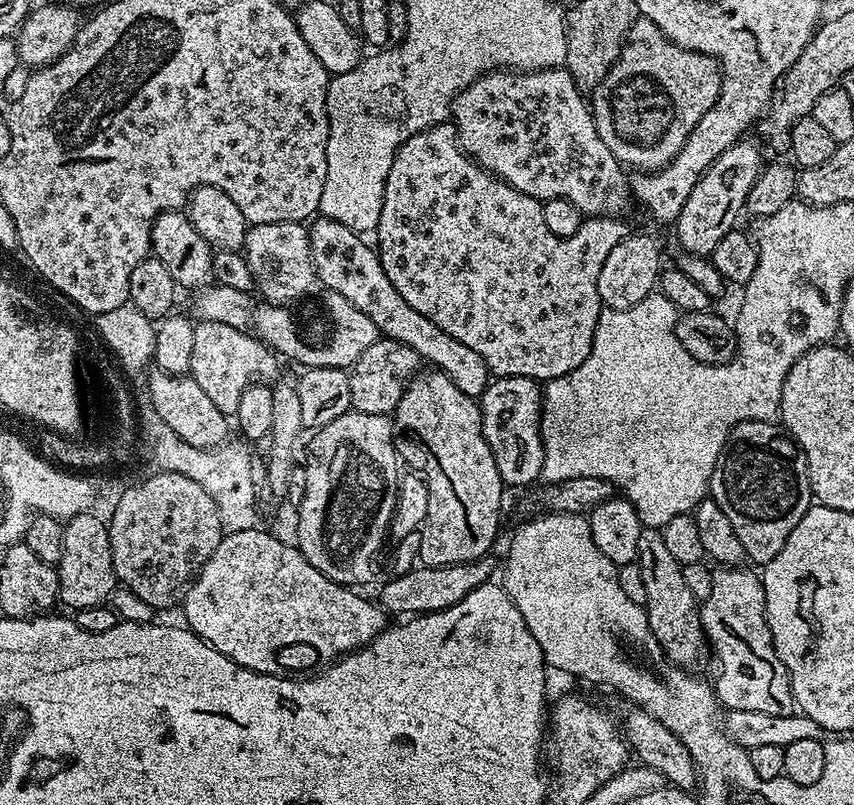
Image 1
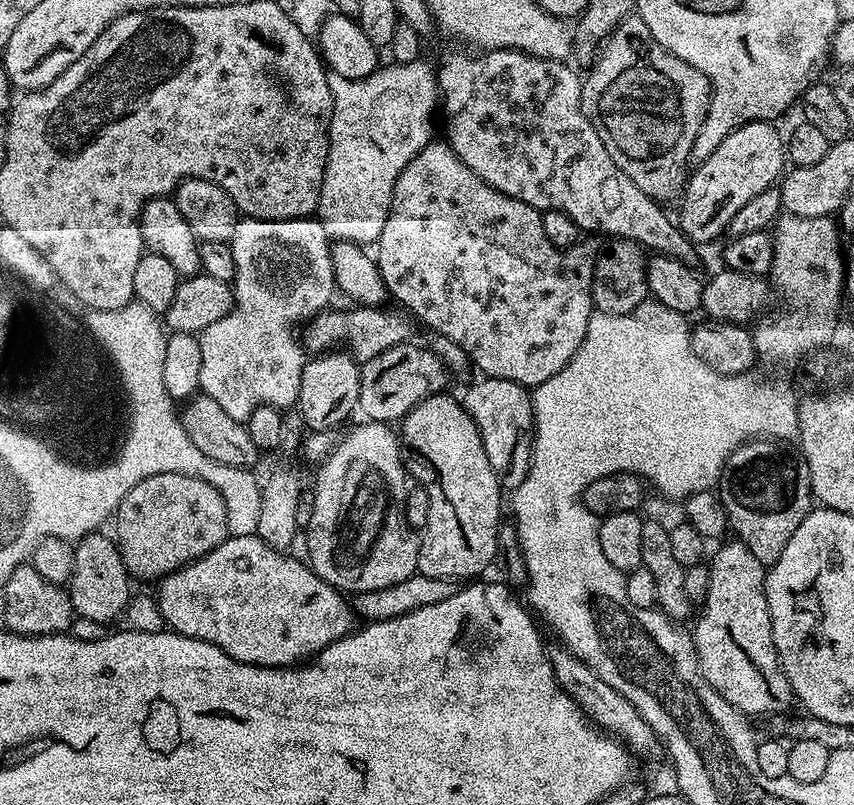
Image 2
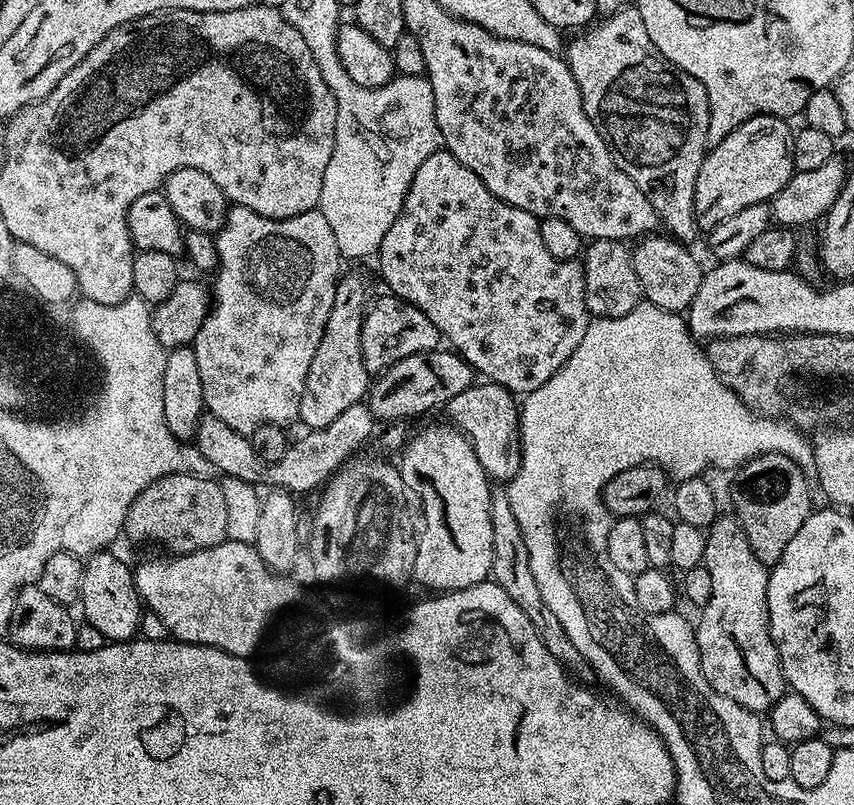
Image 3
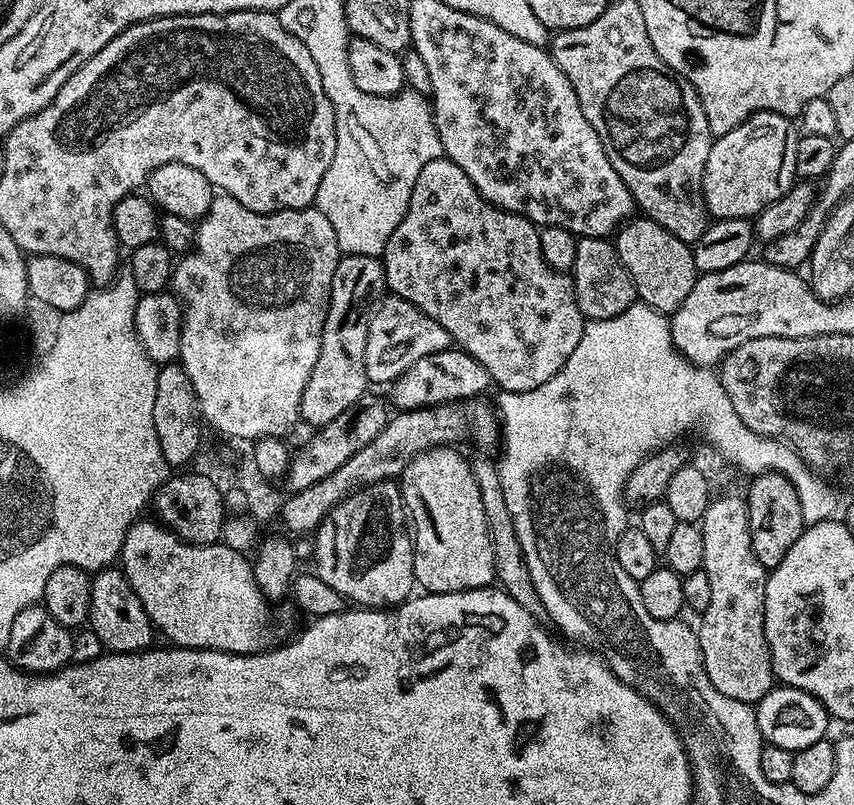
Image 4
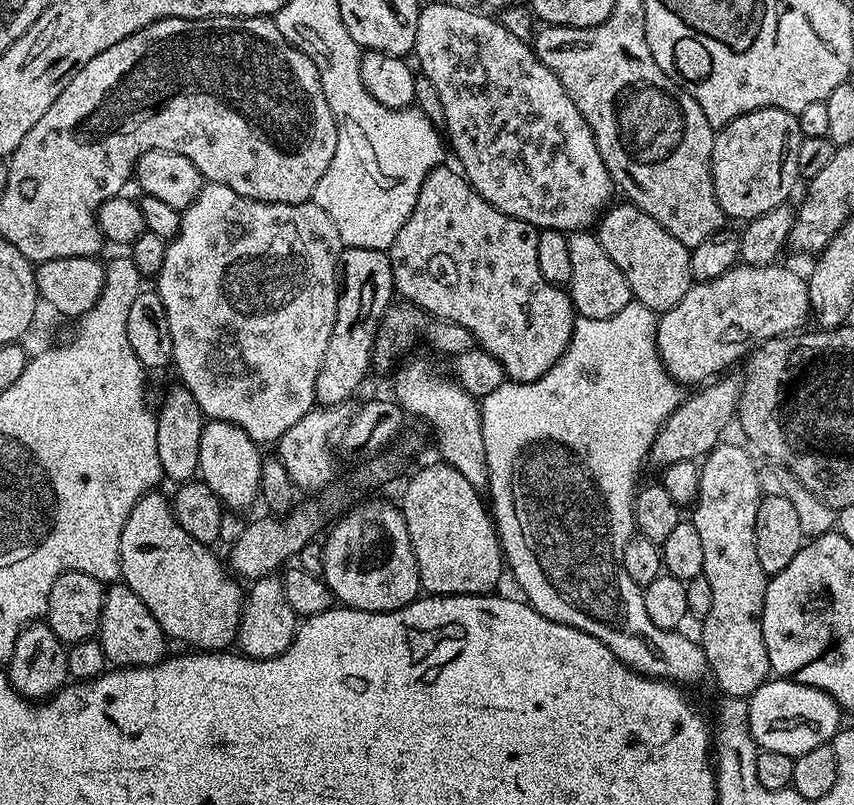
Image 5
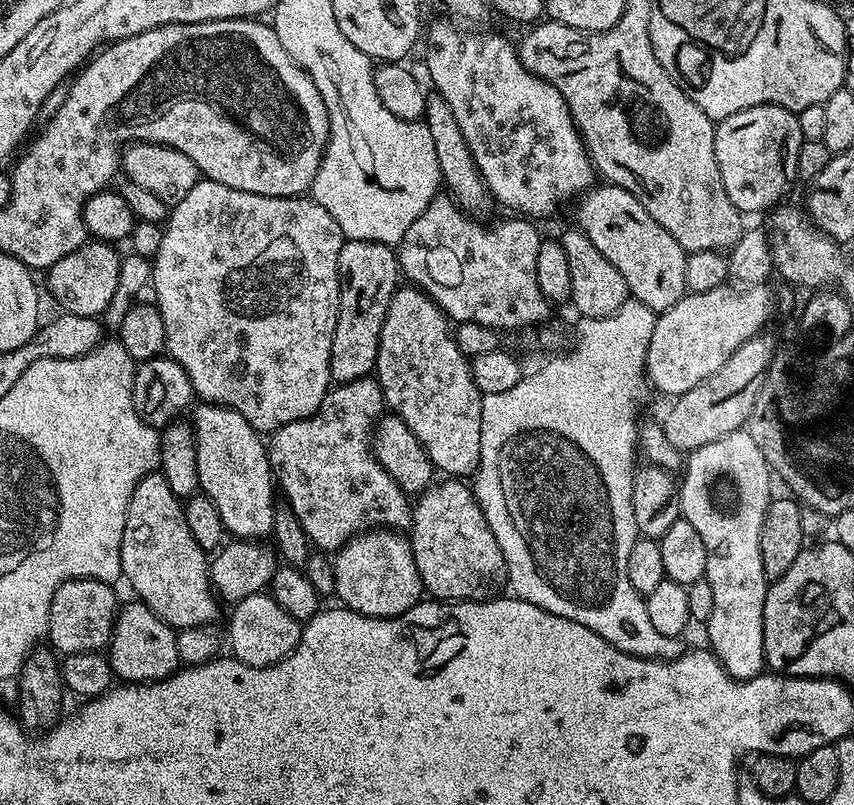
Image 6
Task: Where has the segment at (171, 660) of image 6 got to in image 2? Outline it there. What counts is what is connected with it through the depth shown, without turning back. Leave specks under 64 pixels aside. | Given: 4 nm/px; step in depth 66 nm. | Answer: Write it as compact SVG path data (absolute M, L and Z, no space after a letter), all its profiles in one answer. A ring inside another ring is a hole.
M100 530L91 532L75 545L74 574L66 585L66 591L76 616L94 618L94 622L108 626L111 625L111 620L116 620L119 616L121 619L127 613L134 589L115 539L111 535L103 536L104 534Z

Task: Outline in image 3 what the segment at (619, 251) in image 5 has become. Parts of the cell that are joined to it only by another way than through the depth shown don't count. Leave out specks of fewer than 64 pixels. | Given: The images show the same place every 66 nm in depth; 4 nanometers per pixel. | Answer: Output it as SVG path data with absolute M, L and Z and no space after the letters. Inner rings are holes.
M649 234L635 241L631 249L634 274L638 274L638 282L643 299L647 303L658 306L667 312L687 313L694 302L694 294L698 294L698 286L702 286L705 269L700 268L691 247L671 235Z

